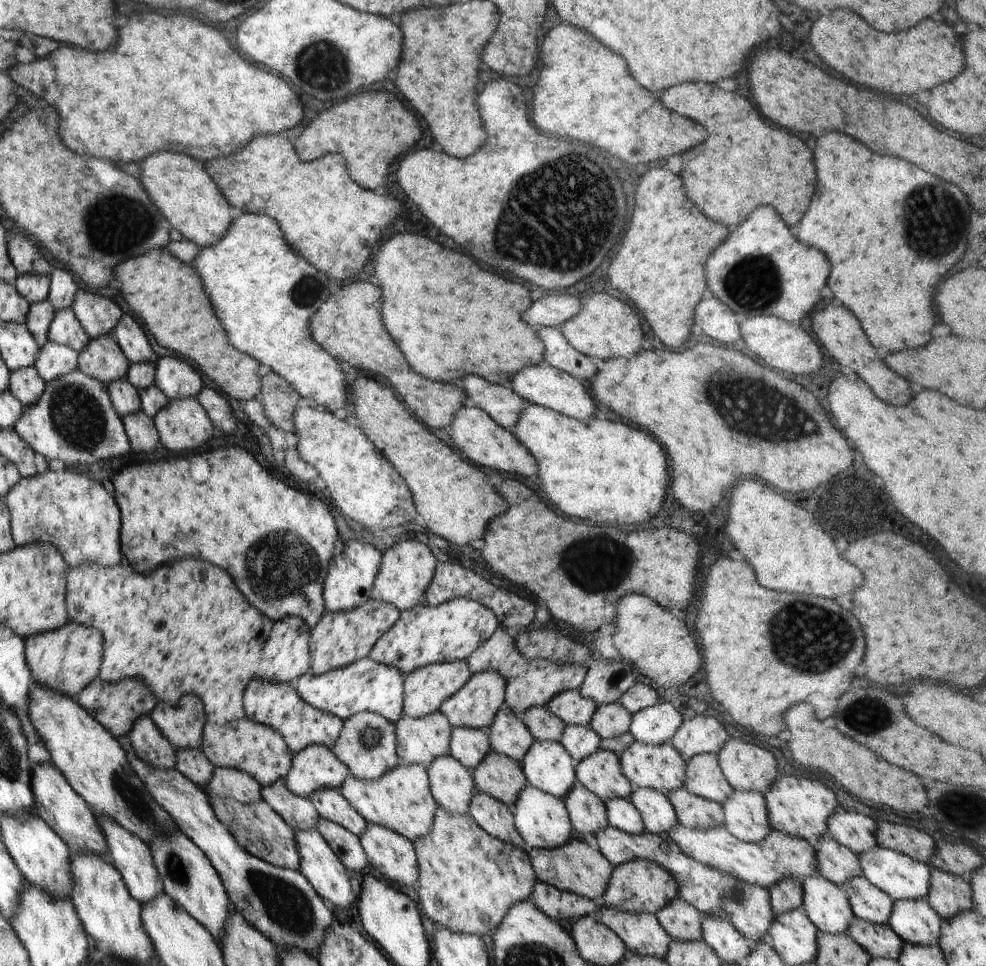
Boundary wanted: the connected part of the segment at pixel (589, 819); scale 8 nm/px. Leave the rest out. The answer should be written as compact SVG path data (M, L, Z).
M580 782L574 784L574 788L565 796L563 803L574 830L580 834L596 836L596 832L610 825L604 802L590 790L586 790Z

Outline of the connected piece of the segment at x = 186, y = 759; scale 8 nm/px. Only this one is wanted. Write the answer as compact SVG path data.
M199 748L177 749L175 768L196 786L204 788L210 782L214 766Z

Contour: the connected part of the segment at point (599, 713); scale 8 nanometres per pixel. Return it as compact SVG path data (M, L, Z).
M619 702L597 705L589 727L600 738L616 738L629 732L633 715Z

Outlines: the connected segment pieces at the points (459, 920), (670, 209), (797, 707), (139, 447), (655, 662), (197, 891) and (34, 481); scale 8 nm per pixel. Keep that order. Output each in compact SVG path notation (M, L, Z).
M438 806L430 832L416 839L413 846L419 870L416 887L420 906L424 914L430 918L430 922L438 928L448 928L452 932L466 932L480 938L492 937L504 921L509 909L514 904L532 897L537 878L530 864L527 850L490 836L467 815L448 812Z
M664 164L662 168L656 168L653 166L640 178L640 184L638 184L638 188L636 188L636 202L634 202L634 212L632 212L632 216L630 216L630 222L628 222L628 228L626 228L626 234L624 234L624 238L622 238L622 246L620 246L620 250L618 250L618 254L614 256L614 260L612 260L612 264L610 264L610 268L608 268L608 282L616 288L616 290L620 290L622 294L626 294L632 302L634 302L634 306L642 312L642 316L648 320L648 324L650 324L650 328L652 328L652 332L660 338L660 342L664 344L664 346L668 346L668 348L678 348L678 346L682 346L682 342L690 336L692 332L692 326L695 324L692 322L692 312L694 312L694 306L696 306L696 302L700 302L700 298L702 298L702 292L704 292L704 288L706 288L706 280L704 280L704 262L706 262L706 258L708 258L708 254L716 248L716 244L720 244L724 238L726 238L726 234L728 234L728 230L722 226L722 224L716 224L716 222L712 222L712 220L708 220L686 196L684 196L684 190L682 190L682 182L680 182L680 178L678 176L674 176L672 172L668 172L666 170L666 166L670 166Z
M794 704L784 714L784 722L791 734L788 741L790 759L808 768L838 768L840 774L834 774L834 778L838 778L838 782L857 800L908 814L918 813L926 807L928 798L916 774L886 763L868 748L843 736L836 728L824 726L811 704Z
M142 410L136 414L126 414L121 417L126 430L126 436L130 440L131 451L136 454L153 452L160 442L160 436L154 420Z
M638 594L622 596L616 604L616 620L612 625L616 626L612 640L622 659L630 660L637 672L648 676L658 686L676 688L698 672L702 660L692 634L654 600Z
M180 831L170 836L154 836L150 842L150 849L164 885L163 892L219 943L233 907L221 878L208 857Z
M51 466L42 474L36 474L32 476L32 478L21 478L20 482L5 496L11 510L11 533L14 537L16 546L26 546L26 544L34 543L48 543L55 545L72 568L74 568L74 566L79 567L80 564L84 563L100 564L103 566L116 566L120 564L123 560L123 550L120 550L120 537L122 536L122 516L120 516L120 514L122 514L122 512L118 512L118 506L116 506L114 498L112 498L98 482L94 482L94 480L90 480L90 478L86 478L86 476L86 474L80 474L69 469L56 471L54 467Z

